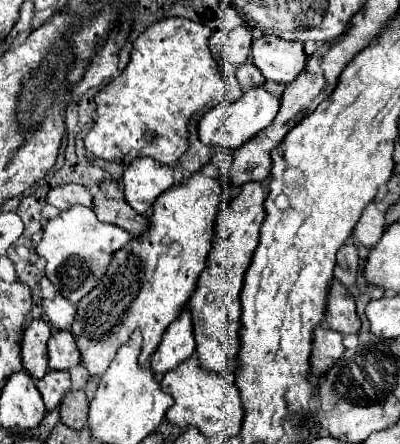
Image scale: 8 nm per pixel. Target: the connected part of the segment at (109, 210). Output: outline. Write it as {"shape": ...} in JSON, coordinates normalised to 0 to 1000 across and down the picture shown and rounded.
{"shape":[[[255,405],[245,414],[245,432],[235,441],[235,477],[255,500],[295,505],[330,532],[350,532],[370,514],[370,495],[315,459],[290,405]]]}

